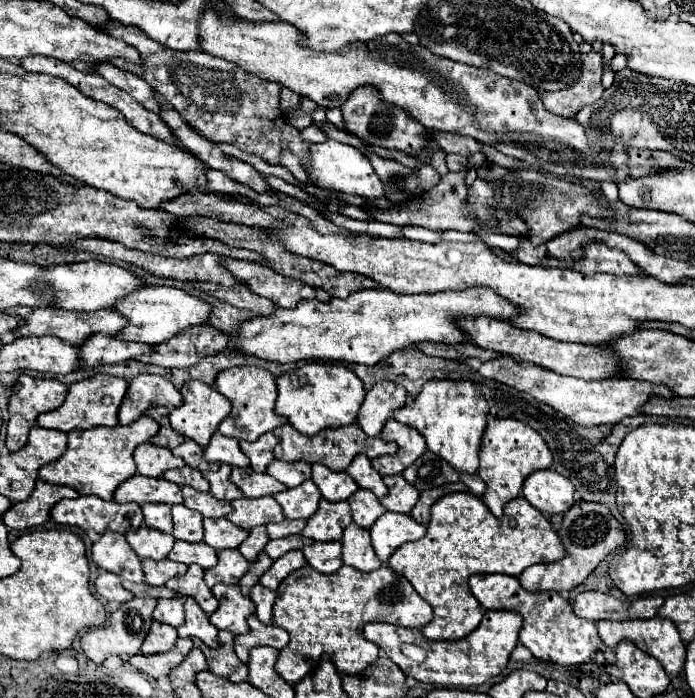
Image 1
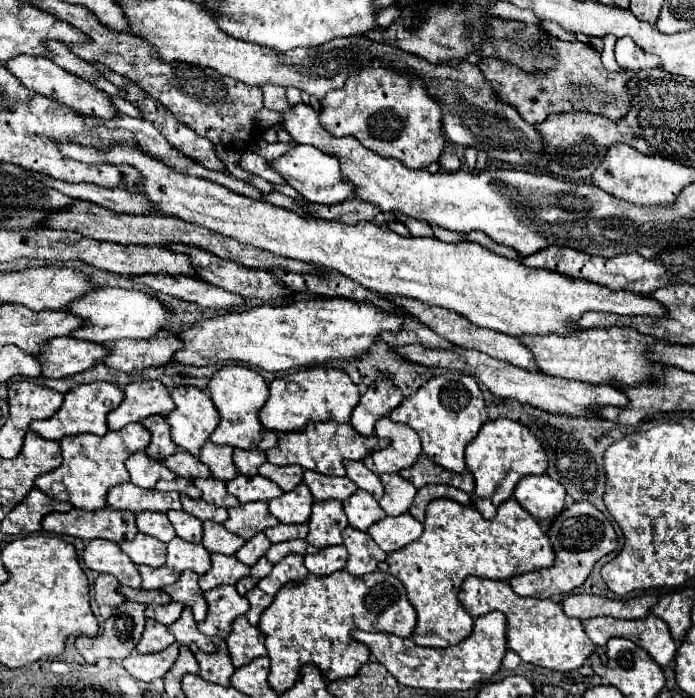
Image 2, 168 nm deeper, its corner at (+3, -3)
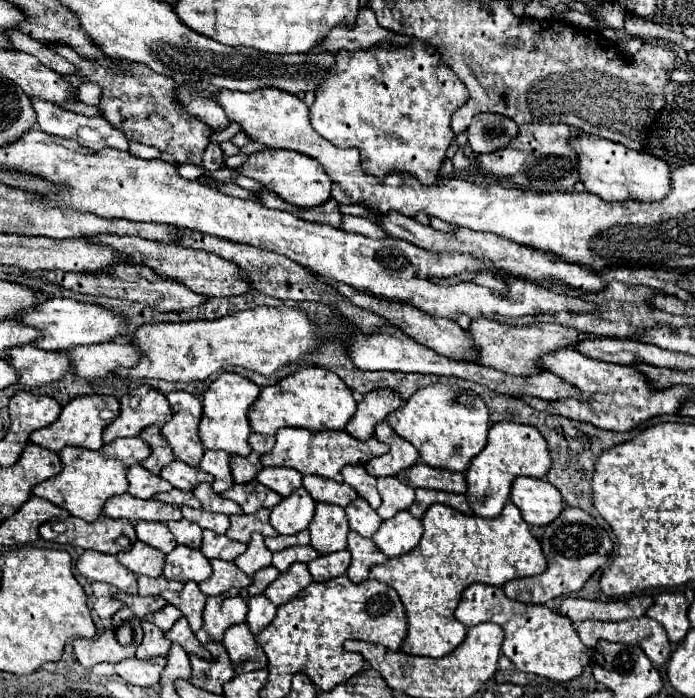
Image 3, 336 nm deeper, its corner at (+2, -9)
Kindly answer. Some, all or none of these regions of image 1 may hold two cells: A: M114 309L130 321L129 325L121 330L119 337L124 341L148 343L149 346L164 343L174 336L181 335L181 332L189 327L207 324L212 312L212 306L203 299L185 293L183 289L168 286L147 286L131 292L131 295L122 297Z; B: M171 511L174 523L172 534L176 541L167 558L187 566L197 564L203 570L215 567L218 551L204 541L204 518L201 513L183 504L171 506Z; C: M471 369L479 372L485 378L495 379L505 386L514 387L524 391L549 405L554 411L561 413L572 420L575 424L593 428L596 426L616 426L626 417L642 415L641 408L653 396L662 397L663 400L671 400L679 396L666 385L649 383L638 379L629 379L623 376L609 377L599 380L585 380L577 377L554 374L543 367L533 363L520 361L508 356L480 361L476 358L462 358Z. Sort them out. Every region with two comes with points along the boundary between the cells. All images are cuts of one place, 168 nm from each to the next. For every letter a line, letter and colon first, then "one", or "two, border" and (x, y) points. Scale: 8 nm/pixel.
A: one
B: two, border (176, 540), (180, 539), (186, 542), (203, 540)
C: one

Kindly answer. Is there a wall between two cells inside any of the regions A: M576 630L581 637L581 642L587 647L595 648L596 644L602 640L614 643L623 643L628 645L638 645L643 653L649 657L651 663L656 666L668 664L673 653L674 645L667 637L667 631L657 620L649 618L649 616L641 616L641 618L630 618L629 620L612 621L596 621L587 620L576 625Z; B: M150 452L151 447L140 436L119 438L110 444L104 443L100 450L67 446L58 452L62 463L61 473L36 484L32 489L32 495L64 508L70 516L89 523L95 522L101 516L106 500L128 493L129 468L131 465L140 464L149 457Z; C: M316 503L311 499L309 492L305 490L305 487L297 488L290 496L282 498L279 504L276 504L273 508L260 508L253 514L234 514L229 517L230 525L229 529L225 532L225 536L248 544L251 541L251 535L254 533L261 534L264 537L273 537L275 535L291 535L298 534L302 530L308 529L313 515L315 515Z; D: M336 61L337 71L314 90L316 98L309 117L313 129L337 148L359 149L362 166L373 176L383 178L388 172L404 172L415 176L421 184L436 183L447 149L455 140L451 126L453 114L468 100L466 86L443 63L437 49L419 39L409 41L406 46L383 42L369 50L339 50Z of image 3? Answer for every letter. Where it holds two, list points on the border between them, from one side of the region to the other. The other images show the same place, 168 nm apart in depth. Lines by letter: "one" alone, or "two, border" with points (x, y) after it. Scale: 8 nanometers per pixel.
A: one
B: one
C: two, border (270, 509), (269, 522), (278, 534)
D: one

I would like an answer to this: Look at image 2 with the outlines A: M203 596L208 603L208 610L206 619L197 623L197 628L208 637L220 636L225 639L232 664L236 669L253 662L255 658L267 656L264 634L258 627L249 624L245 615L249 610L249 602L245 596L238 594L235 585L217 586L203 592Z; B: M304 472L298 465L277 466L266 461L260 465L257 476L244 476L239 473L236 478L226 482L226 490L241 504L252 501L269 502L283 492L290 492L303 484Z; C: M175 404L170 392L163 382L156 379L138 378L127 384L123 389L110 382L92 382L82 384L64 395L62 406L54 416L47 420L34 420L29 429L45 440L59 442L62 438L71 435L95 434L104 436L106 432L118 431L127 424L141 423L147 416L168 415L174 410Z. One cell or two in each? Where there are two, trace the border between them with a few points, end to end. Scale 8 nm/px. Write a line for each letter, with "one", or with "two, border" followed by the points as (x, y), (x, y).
A: two, border (244, 615), (238, 615), (231, 622), (231, 629), (225, 639)
B: two, border (258, 475), (271, 479), (283, 491)
C: two, border (123, 389), (123, 400), (106, 417), (106, 425), (109, 430)

